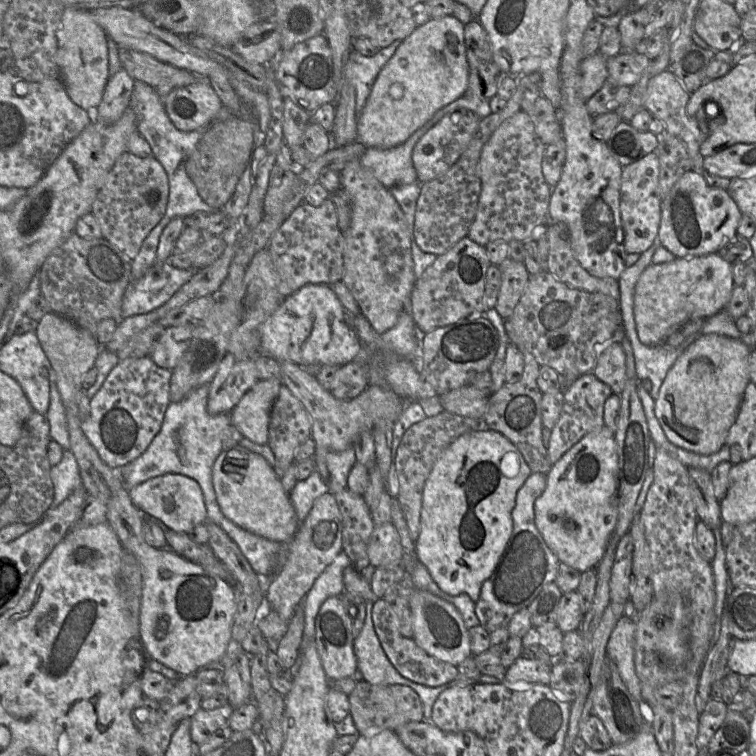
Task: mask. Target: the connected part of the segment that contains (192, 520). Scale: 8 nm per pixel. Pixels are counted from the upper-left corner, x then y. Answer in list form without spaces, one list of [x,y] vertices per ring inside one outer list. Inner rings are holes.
[[[166,473],[150,478],[128,489],[133,504],[142,514],[156,519],[169,529],[188,533],[207,520],[202,490],[194,479],[179,473]]]

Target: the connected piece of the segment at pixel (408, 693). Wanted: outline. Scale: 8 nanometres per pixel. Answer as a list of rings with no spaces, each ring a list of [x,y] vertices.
[[[361,679],[357,682],[348,699],[350,715],[358,734],[371,734],[384,729],[395,731],[408,722],[426,721],[419,696],[408,686],[400,684],[374,685]]]

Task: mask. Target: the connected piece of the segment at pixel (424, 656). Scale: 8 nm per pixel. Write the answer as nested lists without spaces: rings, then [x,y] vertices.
[[[378,599],[373,603],[372,620],[375,632],[385,654],[404,678],[428,687],[437,687],[447,684],[460,676],[457,666],[430,656],[417,645],[413,638],[404,637],[397,628],[395,614],[383,599]]]

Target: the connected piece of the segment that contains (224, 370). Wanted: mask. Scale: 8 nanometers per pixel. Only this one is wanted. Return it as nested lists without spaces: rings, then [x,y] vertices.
[[[227,353],[209,384],[207,411],[231,413],[242,396],[260,380],[253,358],[238,359]]]

